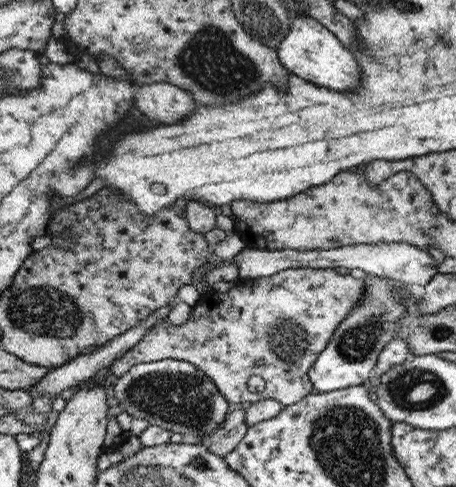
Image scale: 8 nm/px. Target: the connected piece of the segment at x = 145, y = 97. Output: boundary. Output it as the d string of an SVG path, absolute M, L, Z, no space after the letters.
M167 82L141 84L138 92L139 98L135 98L135 106L139 106L139 112L165 124L185 118L195 106L191 94Z

